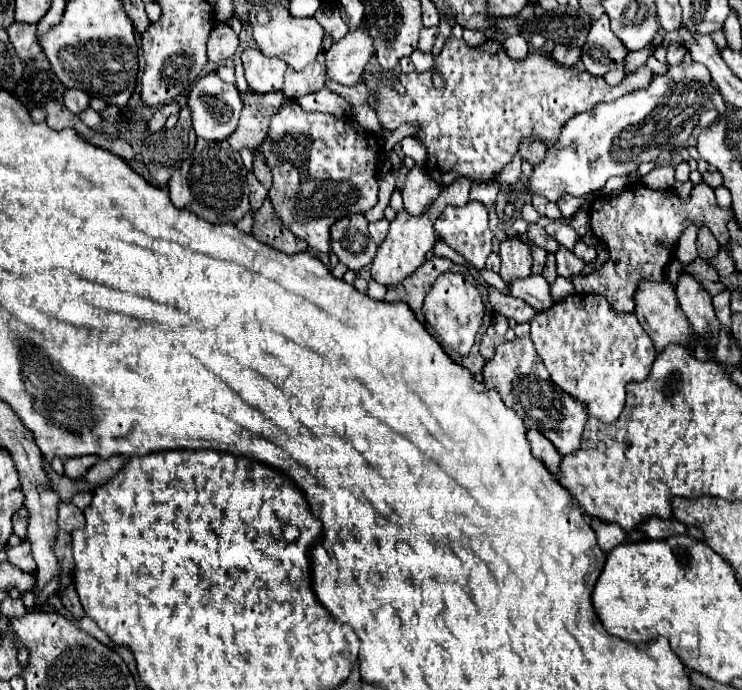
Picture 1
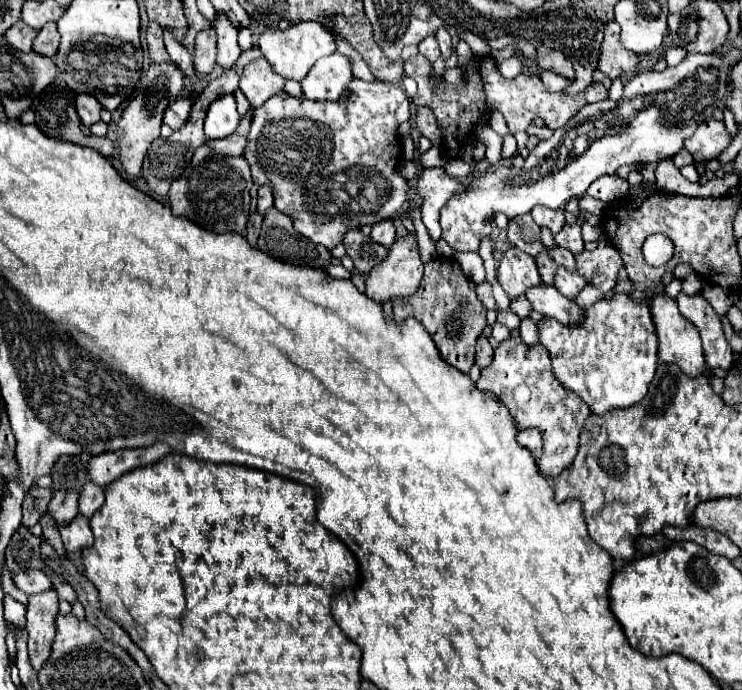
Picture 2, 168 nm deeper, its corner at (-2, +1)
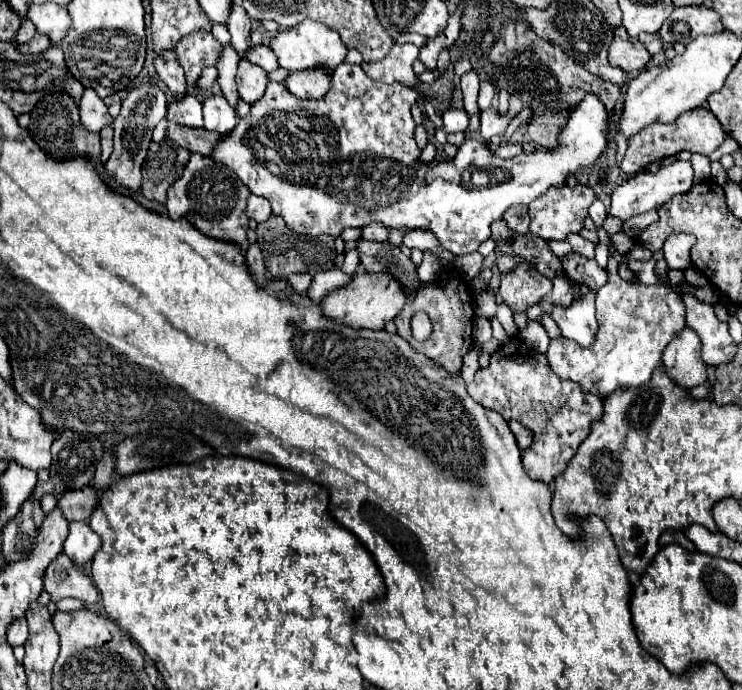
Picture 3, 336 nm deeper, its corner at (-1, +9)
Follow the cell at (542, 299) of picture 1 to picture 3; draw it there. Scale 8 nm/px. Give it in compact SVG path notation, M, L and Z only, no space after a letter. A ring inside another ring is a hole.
M589 290L585 296L573 300L571 306L553 304L551 318L561 328L561 334L587 346L595 340L597 320L595 320L595 294L597 290Z

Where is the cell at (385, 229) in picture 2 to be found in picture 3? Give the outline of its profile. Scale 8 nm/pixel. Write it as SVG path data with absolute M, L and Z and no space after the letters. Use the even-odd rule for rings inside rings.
M377 222L367 224L367 226L363 228L363 234L361 234L361 238L365 238L365 240L375 240L375 242L385 242L387 236L389 236L389 230L387 230L383 224L377 224Z

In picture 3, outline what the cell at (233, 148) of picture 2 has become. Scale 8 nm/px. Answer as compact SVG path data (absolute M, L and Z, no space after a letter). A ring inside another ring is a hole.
M177 124L167 126L167 138L173 140L175 144L189 148L191 152L199 152L203 156L209 156L215 150L215 146L223 140L223 136L217 132L209 132L205 128L177 126Z

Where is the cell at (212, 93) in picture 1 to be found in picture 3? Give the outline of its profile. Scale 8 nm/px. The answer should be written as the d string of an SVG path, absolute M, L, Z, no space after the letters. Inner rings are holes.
M209 96L203 102L203 122L207 130L229 134L237 124L237 116L225 96Z

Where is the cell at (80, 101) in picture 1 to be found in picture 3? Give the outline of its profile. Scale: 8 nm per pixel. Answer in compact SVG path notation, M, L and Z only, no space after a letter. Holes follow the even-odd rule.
M85 88L79 102L79 112L81 112L81 122L89 132L99 132L103 126L113 122L105 102L93 92L93 88Z

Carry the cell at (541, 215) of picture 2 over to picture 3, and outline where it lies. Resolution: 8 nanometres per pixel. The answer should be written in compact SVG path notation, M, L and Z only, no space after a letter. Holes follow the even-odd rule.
M579 184L577 188L553 188L553 192L547 192L545 196L537 198L533 204L529 204L529 216L531 216L531 234L541 236L543 240L565 240L567 234L579 232L583 228L583 218L587 216L589 206L597 200L597 192L587 186Z

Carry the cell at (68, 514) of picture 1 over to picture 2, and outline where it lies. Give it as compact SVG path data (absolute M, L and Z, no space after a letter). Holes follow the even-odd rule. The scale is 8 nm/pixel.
M78 514L70 524L66 524L62 530L60 530L60 536L62 536L62 544L64 544L64 550L68 554L74 554L74 552L82 552L84 548L90 548L94 544L94 538L92 538L92 530L88 526L88 518L84 518L82 514Z

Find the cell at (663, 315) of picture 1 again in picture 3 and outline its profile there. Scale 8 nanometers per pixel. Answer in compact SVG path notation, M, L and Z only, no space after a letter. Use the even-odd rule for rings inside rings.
M685 326L667 344L663 352L663 366L667 368L669 376L685 388L699 386L707 380L707 364L701 360L701 340L693 328Z

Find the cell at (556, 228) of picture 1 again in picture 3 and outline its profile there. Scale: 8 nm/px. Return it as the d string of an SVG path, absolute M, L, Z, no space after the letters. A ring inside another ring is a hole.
M569 234L569 236L567 236L567 242L571 244L573 252L577 252L577 254L581 254L581 256L585 256L585 258L593 258L593 254L595 254L595 244L593 244L593 242L585 240L585 238L579 236L579 234Z

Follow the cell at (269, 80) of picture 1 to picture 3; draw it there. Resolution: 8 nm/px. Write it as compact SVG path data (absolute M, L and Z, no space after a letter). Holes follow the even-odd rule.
M241 60L239 62L239 70L237 70L237 90L239 90L239 96L245 102L253 104L253 102L261 100L263 94L265 94L267 84L269 84L267 72L261 66L257 66L257 64L249 62L249 60Z

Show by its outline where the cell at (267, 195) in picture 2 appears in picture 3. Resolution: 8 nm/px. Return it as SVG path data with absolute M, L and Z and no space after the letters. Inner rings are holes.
M251 194L249 196L249 204L247 204L247 216L255 222L265 222L271 216L271 204L269 200Z

